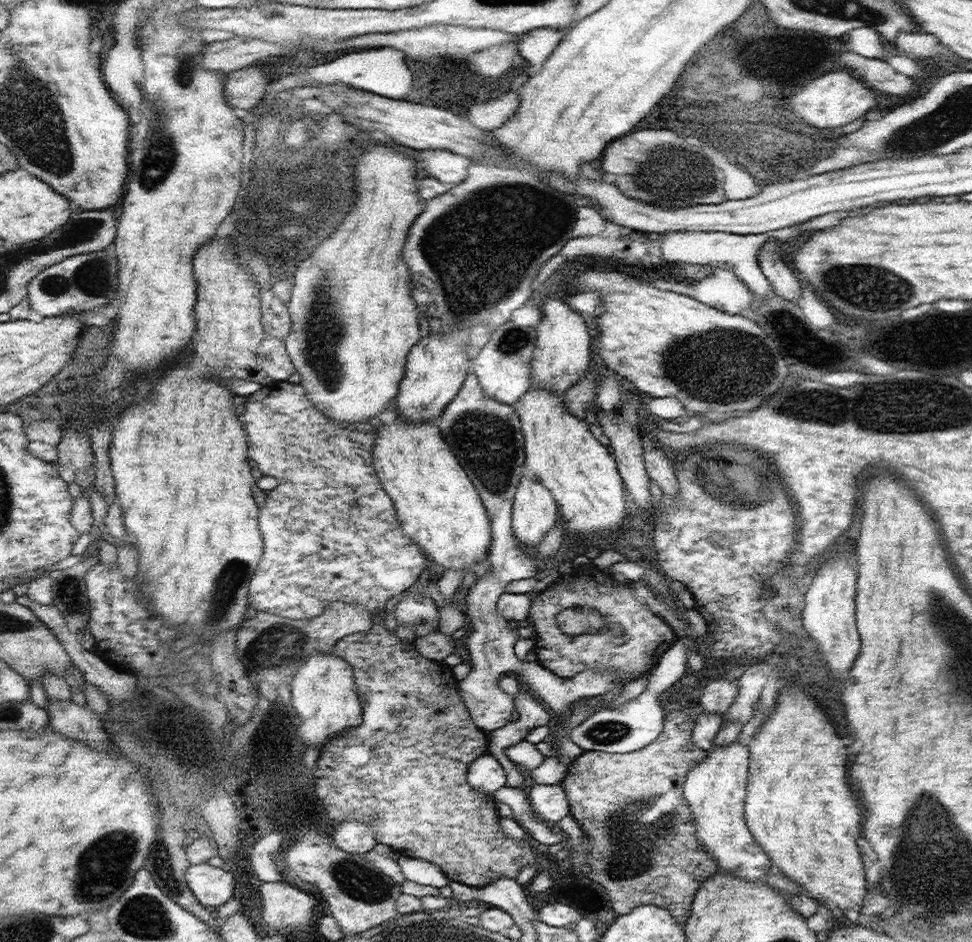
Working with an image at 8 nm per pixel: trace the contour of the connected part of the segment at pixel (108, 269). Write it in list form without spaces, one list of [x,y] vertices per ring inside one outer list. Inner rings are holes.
[[[109,244],[104,250],[75,254],[49,266],[37,274],[27,286],[27,299],[31,310],[44,317],[57,317],[66,313],[92,312],[108,301],[116,299],[119,278],[115,246]]]

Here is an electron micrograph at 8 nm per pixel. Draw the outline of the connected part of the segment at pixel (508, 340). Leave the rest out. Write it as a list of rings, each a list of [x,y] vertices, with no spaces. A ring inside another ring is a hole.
[[[511,320],[497,326],[480,354],[471,362],[470,369],[477,375],[481,387],[490,398],[515,406],[519,398],[531,388],[532,358],[536,343],[535,327],[518,325]]]

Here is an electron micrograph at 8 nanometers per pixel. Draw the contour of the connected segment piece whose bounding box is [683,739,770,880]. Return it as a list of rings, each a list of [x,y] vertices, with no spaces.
[[[738,739],[726,746],[713,746],[692,770],[683,788],[694,819],[696,838],[714,857],[719,870],[745,880],[760,880],[770,868],[770,858],[754,840],[745,821],[745,798],[749,771],[749,747]]]

